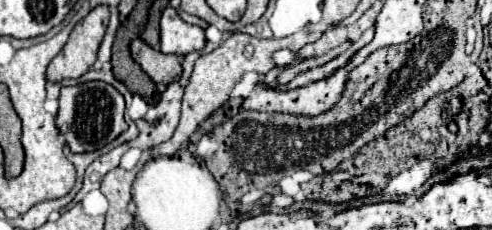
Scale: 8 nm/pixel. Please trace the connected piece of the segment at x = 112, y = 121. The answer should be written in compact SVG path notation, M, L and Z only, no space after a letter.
M89 81L73 87L61 87L57 127L73 153L95 151L111 143L127 129L123 109L125 109L123 95L113 85L107 85L103 81Z

